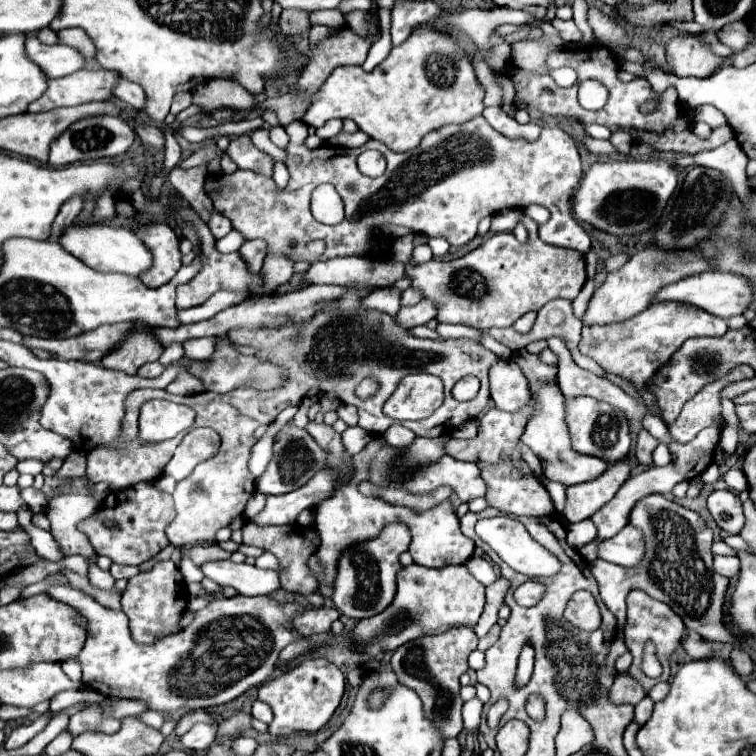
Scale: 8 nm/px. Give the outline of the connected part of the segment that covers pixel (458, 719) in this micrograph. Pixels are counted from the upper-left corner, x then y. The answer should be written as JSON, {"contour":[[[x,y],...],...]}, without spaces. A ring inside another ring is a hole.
{"contour":[[[454,627],[442,635],[420,637],[398,647],[392,655],[392,669],[402,685],[414,689],[424,703],[426,715],[442,729],[444,739],[456,737],[462,731],[462,697],[460,697],[460,675],[468,671],[468,655],[476,649],[478,637],[472,627]]]}

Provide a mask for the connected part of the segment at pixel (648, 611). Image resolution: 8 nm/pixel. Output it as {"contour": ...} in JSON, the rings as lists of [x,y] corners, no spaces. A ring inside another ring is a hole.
{"contour":[[[640,589],[630,591],[630,595],[628,595],[628,621],[624,625],[624,643],[626,643],[628,651],[632,653],[634,661],[632,661],[630,669],[628,669],[628,675],[642,685],[644,693],[648,693],[656,683],[670,679],[670,663],[668,661],[670,661],[670,655],[678,649],[682,635],[684,635],[684,621],[668,605],[664,605],[662,601],[652,599],[650,595],[646,595]],[[646,641],[652,641],[656,645],[658,659],[662,661],[662,667],[664,667],[664,671],[662,671],[662,675],[658,679],[650,679],[640,671],[640,661],[642,661],[642,651],[644,651]]]}

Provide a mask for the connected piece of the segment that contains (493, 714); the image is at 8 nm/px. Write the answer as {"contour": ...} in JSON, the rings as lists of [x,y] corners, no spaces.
{"contour":[[[500,699],[500,701],[496,701],[496,703],[490,707],[490,711],[488,711],[488,727],[490,727],[490,729],[496,729],[496,727],[498,727],[498,723],[500,723],[500,719],[502,719],[502,715],[506,713],[506,709],[508,709],[506,699]]]}

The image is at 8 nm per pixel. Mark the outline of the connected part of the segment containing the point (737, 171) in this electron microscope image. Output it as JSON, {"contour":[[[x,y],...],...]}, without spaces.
{"contour":[[[736,139],[726,141],[714,151],[702,151],[698,155],[684,155],[678,161],[680,167],[702,165],[702,167],[718,169],[730,181],[740,201],[748,201],[748,195],[750,195],[750,187],[746,185],[746,163],[748,163],[748,157],[742,153]]]}

